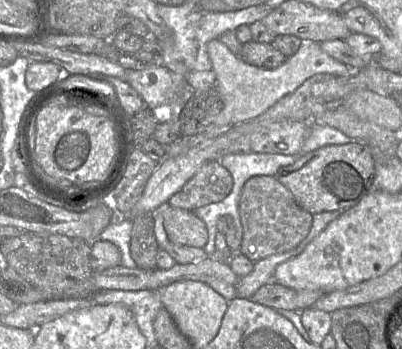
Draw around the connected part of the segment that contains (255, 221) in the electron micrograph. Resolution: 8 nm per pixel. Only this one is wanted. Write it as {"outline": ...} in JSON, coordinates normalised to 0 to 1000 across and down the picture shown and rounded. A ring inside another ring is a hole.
{"outline":[[[632,504],[609,524],[595,576],[604,650],[597,722],[629,751],[714,722],[769,670],[776,619],[734,576],[724,550],[684,504]]]}

